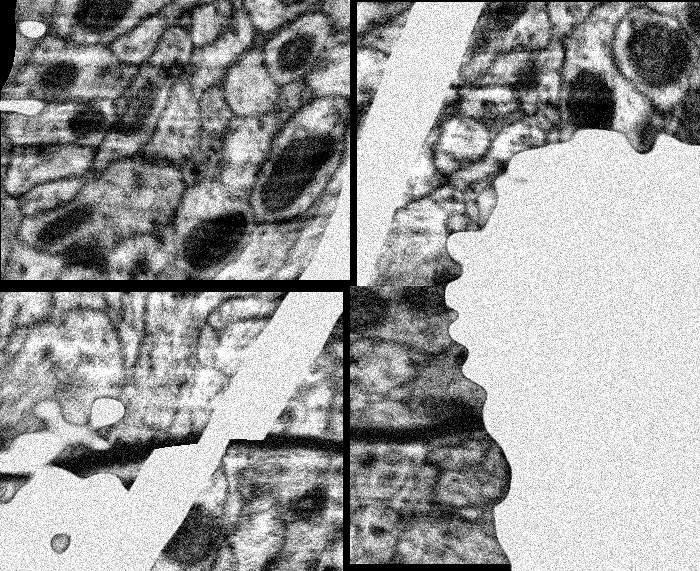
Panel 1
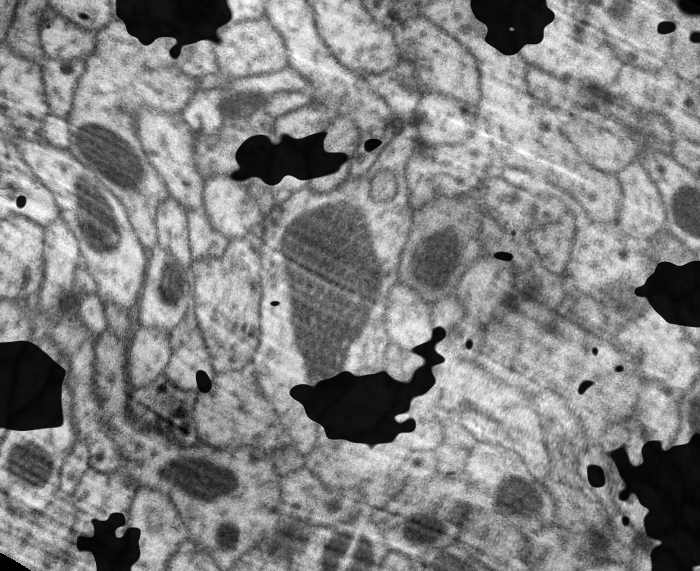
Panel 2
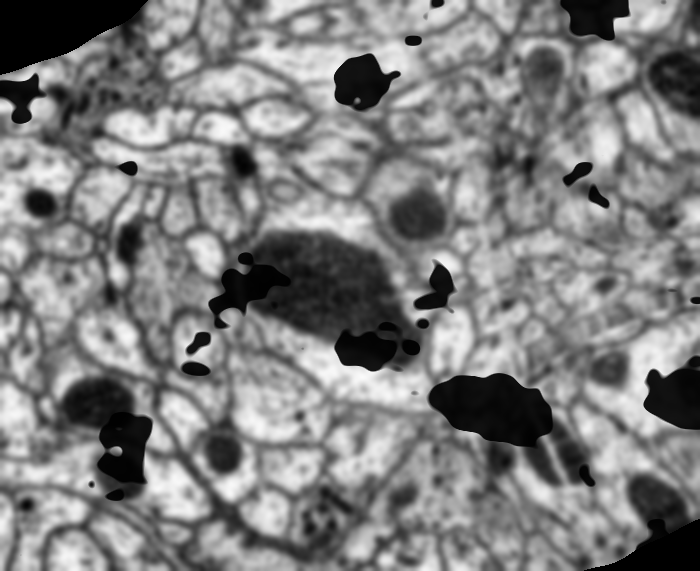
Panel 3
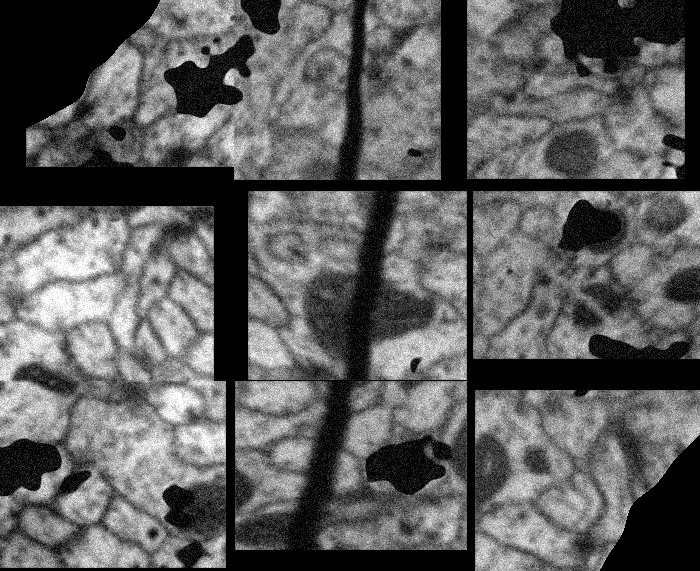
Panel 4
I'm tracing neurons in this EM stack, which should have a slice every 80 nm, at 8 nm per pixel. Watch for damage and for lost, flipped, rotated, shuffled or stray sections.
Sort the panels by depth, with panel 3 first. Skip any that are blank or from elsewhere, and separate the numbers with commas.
3, 2, 4, 1

